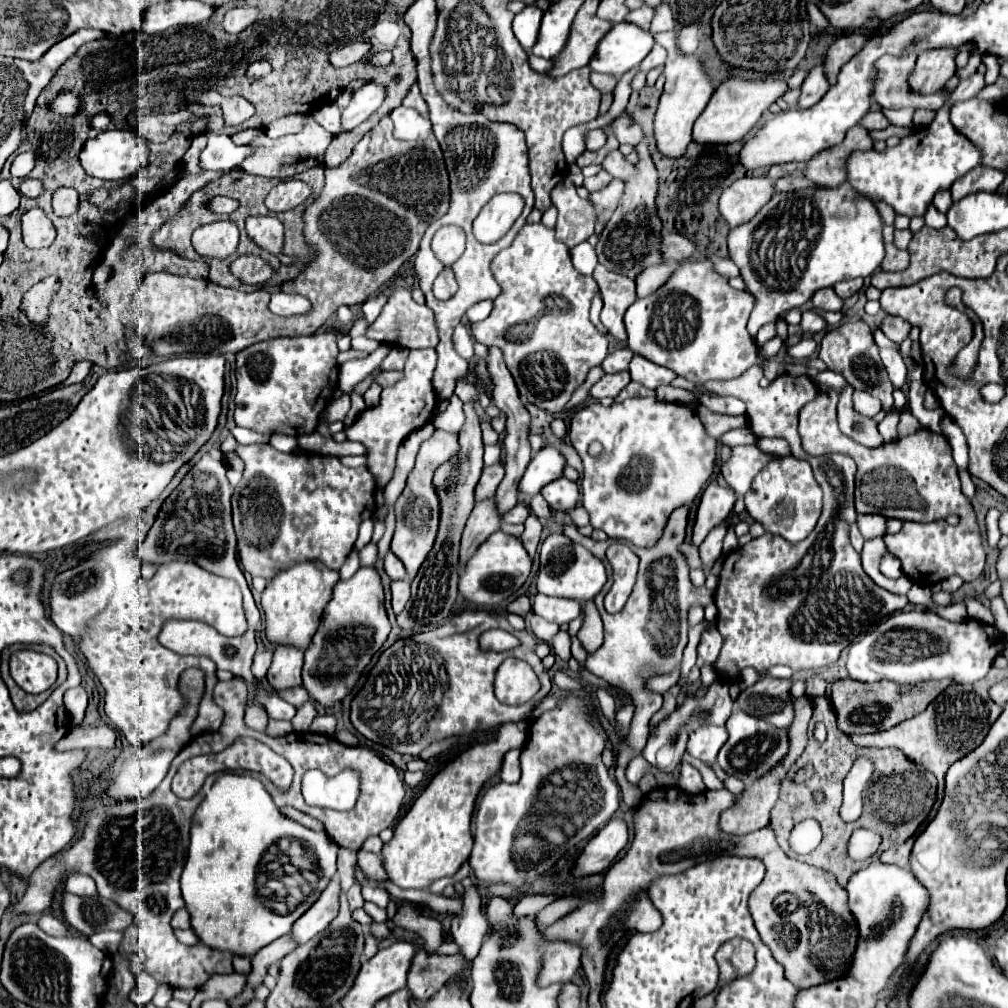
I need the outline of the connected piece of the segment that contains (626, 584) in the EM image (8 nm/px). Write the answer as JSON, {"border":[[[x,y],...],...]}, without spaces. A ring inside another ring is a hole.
{"border":[[[612,543],[606,555],[614,569],[614,585],[608,591],[604,605],[610,613],[616,613],[624,607],[626,599],[632,593],[632,585],[636,581],[636,571],[638,571],[638,557],[624,543]]]}

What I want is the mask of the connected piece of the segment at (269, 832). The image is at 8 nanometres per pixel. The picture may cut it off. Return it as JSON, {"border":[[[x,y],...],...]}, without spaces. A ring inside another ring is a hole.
{"border":[[[222,775],[196,809],[190,829],[188,859],[180,879],[186,909],[190,911],[190,925],[196,937],[210,949],[230,951],[240,957],[254,957],[262,947],[290,933],[294,921],[308,911],[308,907],[316,901],[316,895],[336,873],[336,855],[338,845],[334,845],[324,831],[316,833],[286,819],[258,779],[246,775]],[[282,837],[296,839],[314,849],[318,859],[316,865],[320,869],[316,891],[290,911],[290,915],[276,915],[266,909],[256,891],[260,859],[264,851]]]}

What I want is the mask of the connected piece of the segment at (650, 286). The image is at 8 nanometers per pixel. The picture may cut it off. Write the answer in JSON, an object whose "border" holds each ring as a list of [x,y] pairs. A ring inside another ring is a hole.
{"border":[[[660,263],[656,267],[644,269],[636,277],[636,293],[638,293],[638,297],[648,297],[656,289],[660,289],[670,279],[674,269],[678,269],[678,267],[680,267],[680,263]]]}

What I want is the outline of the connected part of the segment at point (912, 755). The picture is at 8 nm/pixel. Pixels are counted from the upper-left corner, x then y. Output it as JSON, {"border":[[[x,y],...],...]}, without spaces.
{"border":[[[992,673],[992,675],[984,677],[982,681],[976,681],[970,685],[954,685],[952,683],[920,715],[896,725],[894,729],[878,731],[874,735],[850,735],[850,739],[858,747],[876,747],[876,749],[894,747],[894,749],[900,749],[910,761],[926,767],[928,771],[932,771],[936,775],[938,793],[942,797],[944,775],[946,775],[948,767],[954,761],[968,755],[970,751],[974,751],[984,741],[988,729],[992,727],[992,723],[1002,713],[1002,707],[994,705],[994,701],[990,701],[990,697],[988,697],[988,687],[994,681],[996,681],[996,675]]]}

